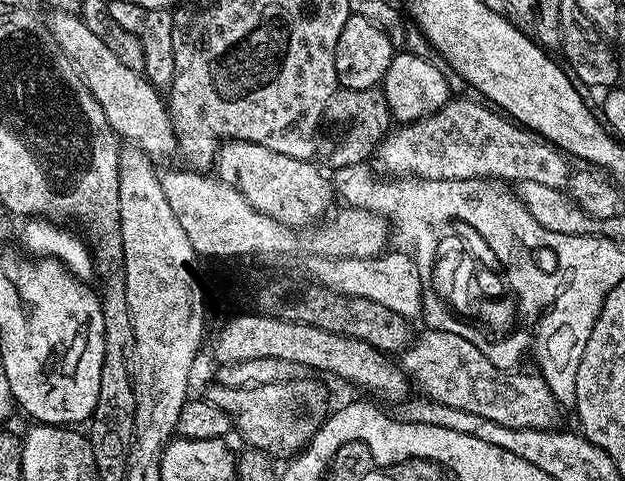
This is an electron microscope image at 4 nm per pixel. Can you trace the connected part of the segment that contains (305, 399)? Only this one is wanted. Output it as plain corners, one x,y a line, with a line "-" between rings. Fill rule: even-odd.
304,376
283,382
283,388
269,388
269,384
231,388
224,394
223,402
224,411
229,414
232,425
241,433
245,444
282,460
308,444
327,417
324,388
315,379

